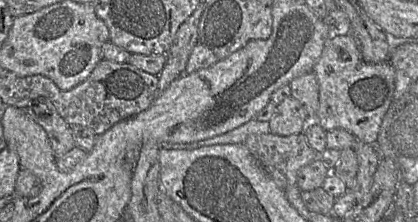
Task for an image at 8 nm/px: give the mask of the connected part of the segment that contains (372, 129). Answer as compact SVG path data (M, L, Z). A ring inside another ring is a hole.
M333 33L313 68L319 84L319 107L312 121L326 132L344 129L364 144L375 145L379 131L395 91L395 70L390 60L380 63L365 61L356 40L350 34Z

